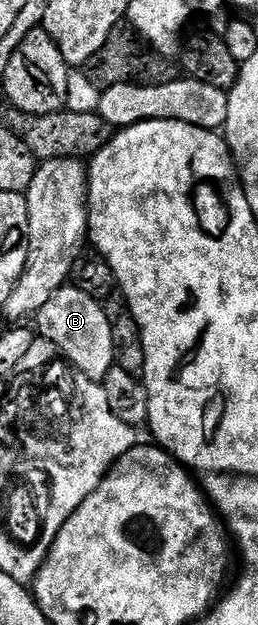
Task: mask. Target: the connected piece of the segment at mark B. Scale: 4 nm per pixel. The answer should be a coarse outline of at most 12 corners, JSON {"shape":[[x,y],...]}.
{"shape":[[63,287],[36,314],[37,332],[88,379],[116,365],[105,308]]}

